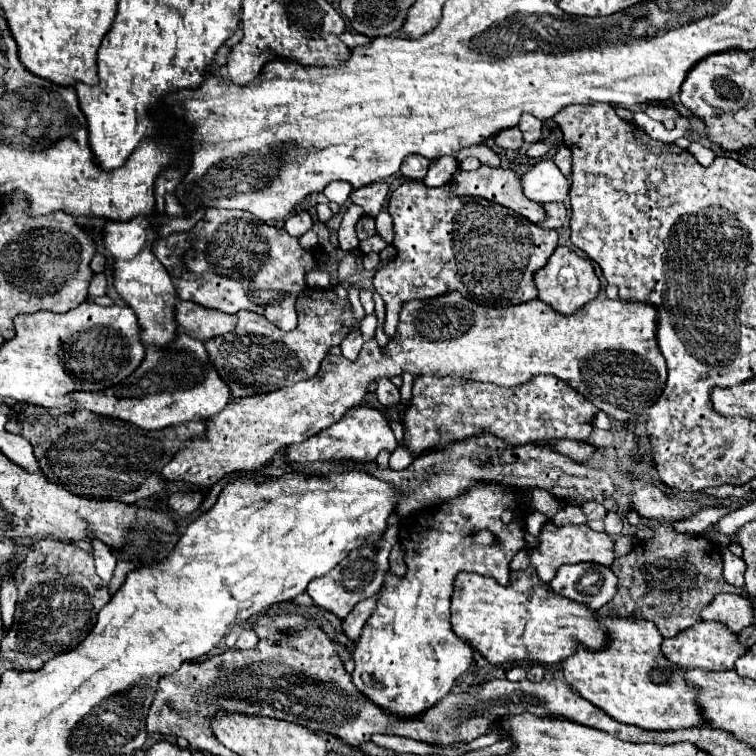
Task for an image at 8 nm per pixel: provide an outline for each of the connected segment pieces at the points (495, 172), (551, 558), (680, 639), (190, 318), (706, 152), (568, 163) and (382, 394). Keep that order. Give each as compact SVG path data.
M480 166L474 172L458 170L452 180L458 184L458 194L480 196L498 202L514 212L530 218L530 222L542 222L546 210L538 202L530 202L522 190L522 176L514 170Z
M546 522L538 534L538 546L526 546L530 564L536 568L538 578L550 582L556 570L562 564L576 564L576 562L596 562L602 566L610 566L614 562L614 542L608 534L594 532L588 526L556 526Z
M696 622L688 630L678 632L672 638L666 638L662 642L662 654L684 668L702 668L702 670L730 670L734 668L736 658L740 658L746 652L742 644L736 642L734 632L726 630L720 622Z
M180 302L178 314L176 314L176 324L178 328L188 334L190 338L196 340L210 340L214 336L232 332L236 326L238 318L226 312L210 310L204 306L198 306L194 302Z
M692 142L692 144L688 146L688 150L692 150L692 154L696 156L696 160L698 160L702 166L710 166L710 164L714 162L714 158L716 158L716 154L714 154L710 148L702 146L700 142Z
M562 144L562 146L558 146L558 152L554 154L554 164L562 170L562 174L570 174L570 168L572 168L572 152Z
M380 378L376 384L378 384L376 394L382 406L394 406L400 402L400 390L388 378Z

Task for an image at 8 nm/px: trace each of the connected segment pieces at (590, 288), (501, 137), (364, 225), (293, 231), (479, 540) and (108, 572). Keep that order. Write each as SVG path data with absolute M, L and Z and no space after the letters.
M558 246L550 256L550 260L546 262L546 266L534 272L534 284L538 288L538 298L558 314L574 314L574 310L594 300L600 292L600 280L596 278L592 262L578 256L568 246Z
M506 128L500 130L494 138L492 138L500 148L504 150L518 150L522 146L522 134L518 128Z
M362 216L356 224L356 232L358 232L358 238L364 240L368 236L374 236L376 234L376 228L374 228L374 218L370 216Z
M302 210L302 212L294 214L290 220L286 220L284 228L290 236L302 236L304 232L308 232L312 228L312 216L306 210Z
M490 530L474 532L470 538L472 538L472 542L474 542L474 544L480 544L480 546L490 546L490 544L494 546L494 544L498 544L498 538L496 538Z
M90 538L90 546L92 546L92 554L96 558L96 572L104 582L110 582L114 566L116 566L116 556L110 552L110 548L98 540L98 538Z

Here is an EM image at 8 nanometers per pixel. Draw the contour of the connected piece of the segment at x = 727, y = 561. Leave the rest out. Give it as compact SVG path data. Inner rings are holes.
M722 548L722 562L724 562L724 578L728 580L728 584L742 588L746 562L742 562L742 558L734 556L728 548Z

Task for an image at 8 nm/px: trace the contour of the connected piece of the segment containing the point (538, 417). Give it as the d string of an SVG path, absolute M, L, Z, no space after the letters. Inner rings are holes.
M426 374L426 378L414 380L412 402L402 416L406 428L404 444L412 452L422 454L430 448L440 448L444 440L466 440L484 432L496 434L514 446L560 438L584 440L592 432L596 412L598 408L590 400L549 374L536 375L523 385L505 389L488 382L460 382L460 378L434 378Z

